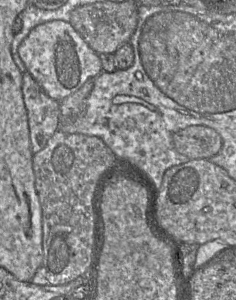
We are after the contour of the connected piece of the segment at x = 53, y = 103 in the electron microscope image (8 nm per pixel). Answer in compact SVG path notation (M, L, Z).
M28 71L22 75L22 93L28 117L31 152L36 154L59 128L59 102L49 97Z

